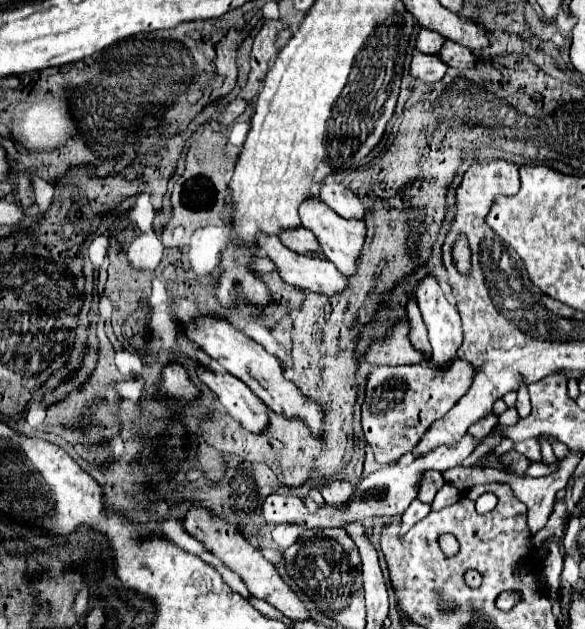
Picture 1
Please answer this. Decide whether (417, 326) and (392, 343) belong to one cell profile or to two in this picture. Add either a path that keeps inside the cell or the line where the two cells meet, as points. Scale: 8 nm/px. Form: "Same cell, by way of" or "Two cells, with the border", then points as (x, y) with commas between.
Two cells, with the border (407, 316), (410, 322), (410, 343), (412, 343), (416, 351), (420, 351), (420, 353), (423, 353), (429, 360)

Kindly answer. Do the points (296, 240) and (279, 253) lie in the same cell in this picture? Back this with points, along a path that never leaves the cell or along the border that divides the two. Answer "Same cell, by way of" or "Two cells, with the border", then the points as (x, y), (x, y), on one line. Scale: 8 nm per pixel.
Two cells, with the border (279, 236), (286, 244), (286, 247), (296, 253), (302, 255), (321, 255)

